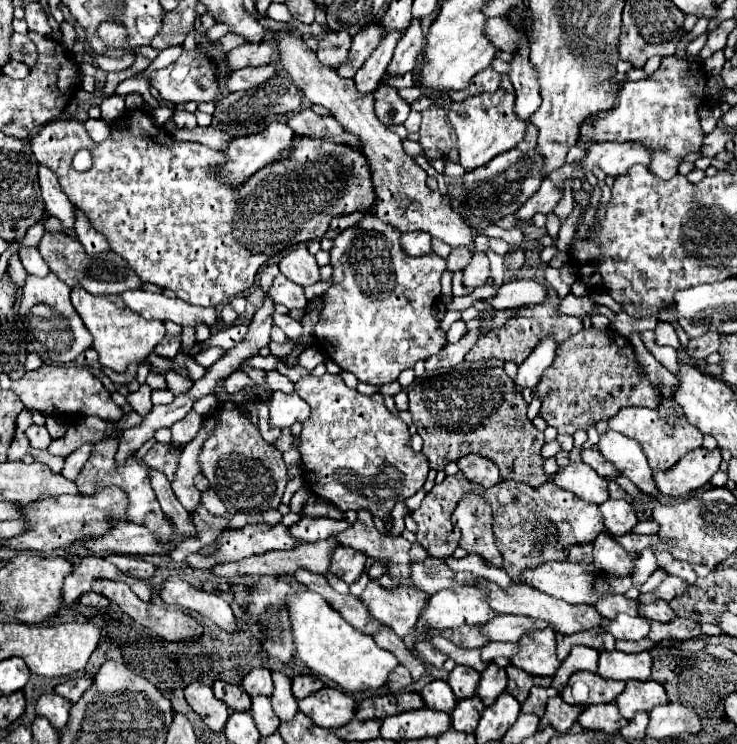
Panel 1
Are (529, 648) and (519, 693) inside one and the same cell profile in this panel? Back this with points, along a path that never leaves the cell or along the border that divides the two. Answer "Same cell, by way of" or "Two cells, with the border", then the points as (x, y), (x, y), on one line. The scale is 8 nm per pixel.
Two cells, with the border (511, 664), (515, 665), (516, 667), (518, 667), (519, 670), (522, 670), (523, 672), (526, 672), (528, 673), (528, 675), (531, 676), (553, 676)

